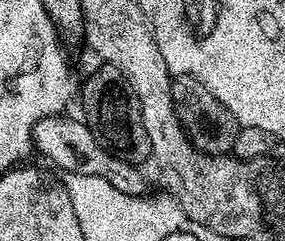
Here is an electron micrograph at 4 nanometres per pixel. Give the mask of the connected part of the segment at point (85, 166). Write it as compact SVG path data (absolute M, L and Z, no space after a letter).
M56 116L43 118L33 128L31 137L34 149L39 150L55 166L60 166L67 174L80 174L81 176L101 176L113 184L119 192L129 195L146 195L147 178L142 174L140 167L133 162L127 162L123 158L116 158L110 150L106 150L97 139L95 134L87 127L86 121L78 117Z

